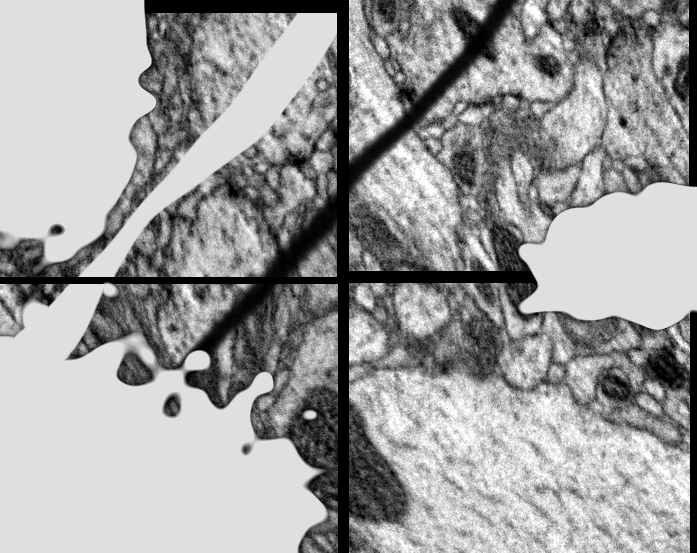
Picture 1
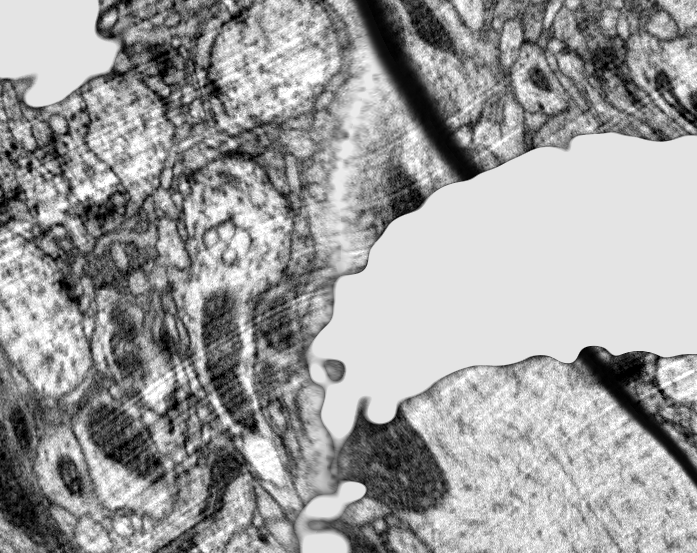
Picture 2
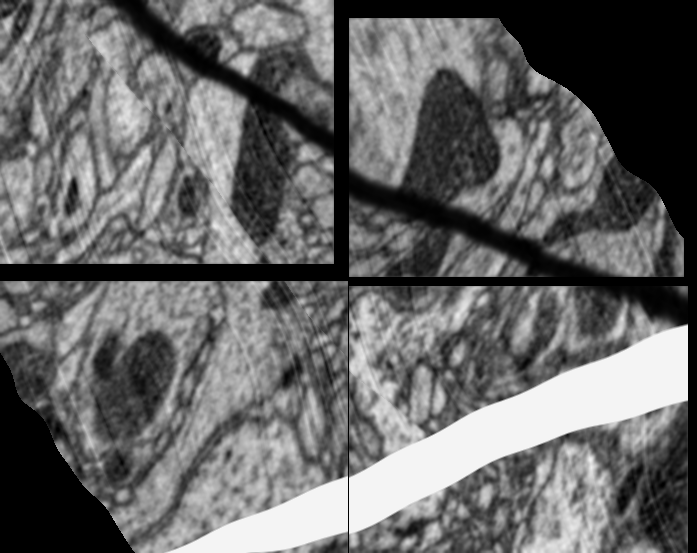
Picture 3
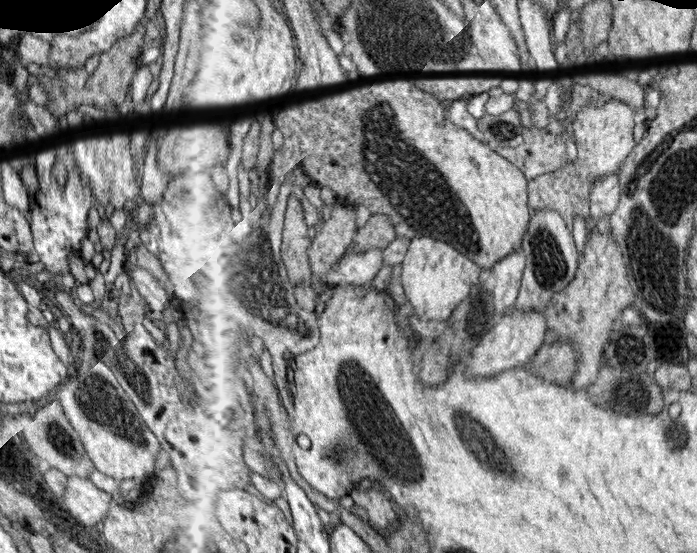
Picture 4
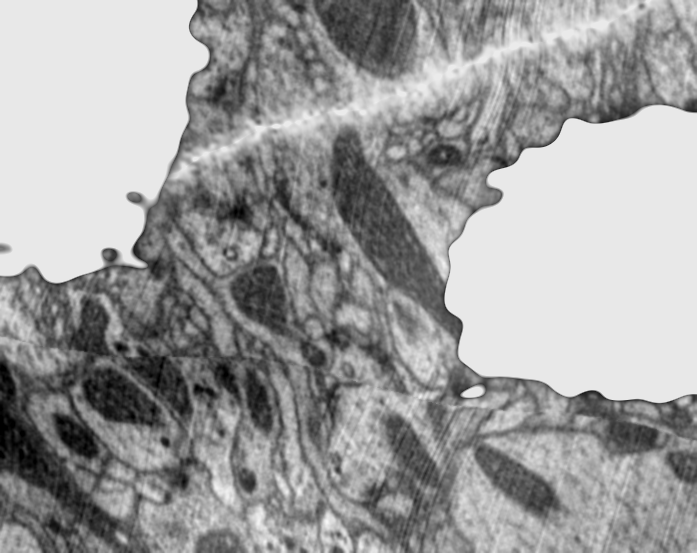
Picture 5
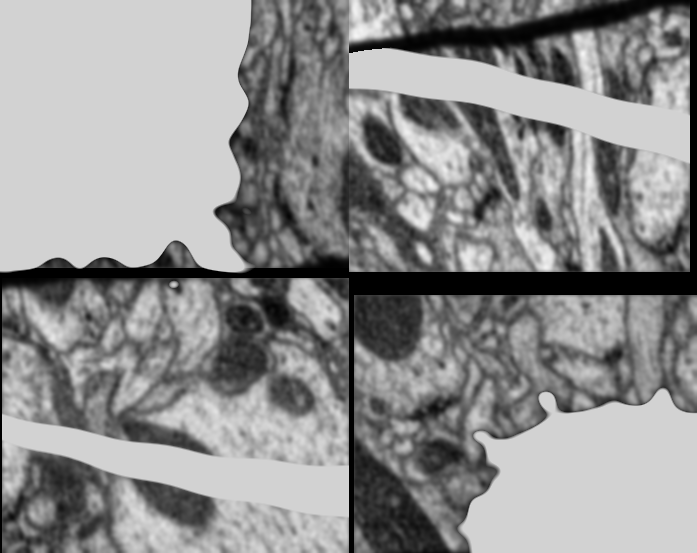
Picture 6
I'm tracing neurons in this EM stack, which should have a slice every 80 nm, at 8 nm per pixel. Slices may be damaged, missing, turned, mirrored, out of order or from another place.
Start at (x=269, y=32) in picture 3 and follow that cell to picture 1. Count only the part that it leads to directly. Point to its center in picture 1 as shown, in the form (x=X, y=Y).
(x=523, y=364)

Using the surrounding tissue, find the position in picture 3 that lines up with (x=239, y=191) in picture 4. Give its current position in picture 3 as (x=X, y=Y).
(x=337, y=314)

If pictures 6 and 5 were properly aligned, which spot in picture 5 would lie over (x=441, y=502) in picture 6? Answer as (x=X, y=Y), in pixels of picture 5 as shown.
(x=420, y=203)

